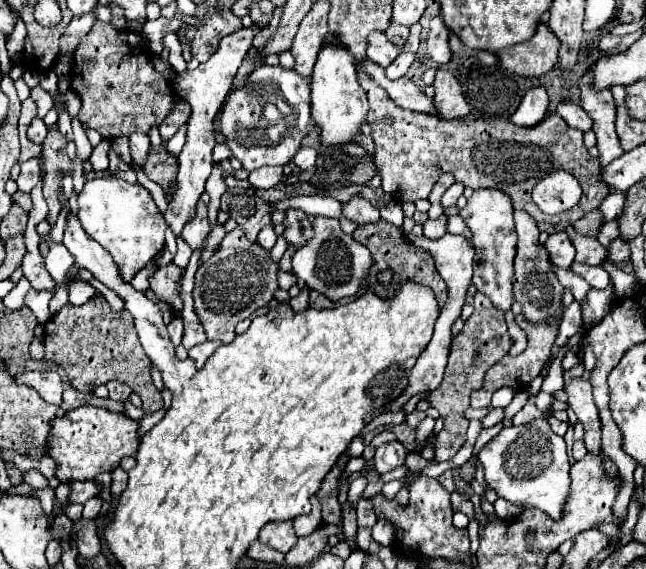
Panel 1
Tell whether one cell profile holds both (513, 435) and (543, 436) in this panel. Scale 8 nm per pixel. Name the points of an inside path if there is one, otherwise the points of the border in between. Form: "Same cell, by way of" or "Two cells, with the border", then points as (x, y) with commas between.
Same cell, by way of (514, 431)

